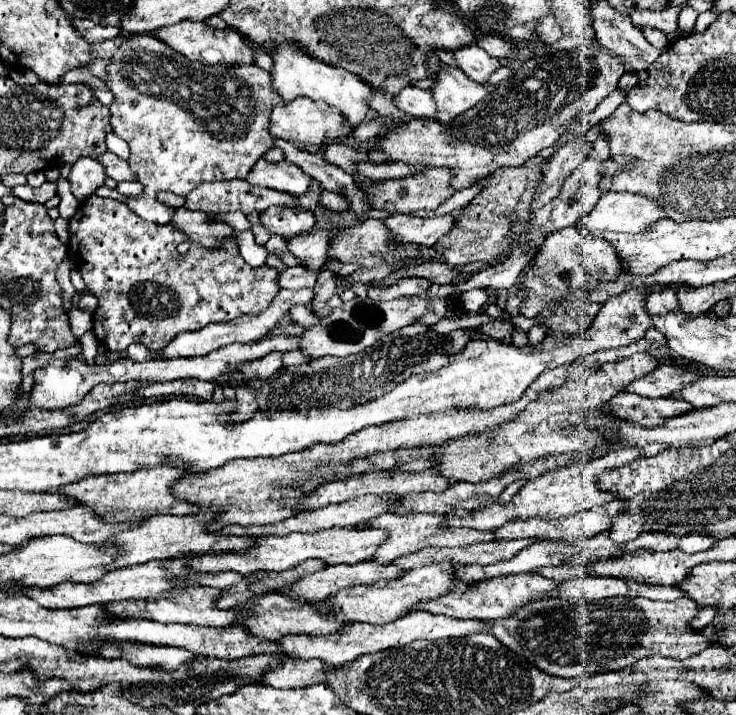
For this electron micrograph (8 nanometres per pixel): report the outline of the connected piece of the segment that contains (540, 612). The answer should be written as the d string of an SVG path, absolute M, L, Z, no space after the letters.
M612 597L604 601L572 601L572 599L544 599L530 601L516 617L500 621L484 621L492 625L492 633L500 643L520 653L532 665L556 677L588 677L604 671L616 671L634 665L652 653L672 659L688 659L712 645L710 637L696 635L688 629L688 621L698 613L692 599L680 597L672 603Z

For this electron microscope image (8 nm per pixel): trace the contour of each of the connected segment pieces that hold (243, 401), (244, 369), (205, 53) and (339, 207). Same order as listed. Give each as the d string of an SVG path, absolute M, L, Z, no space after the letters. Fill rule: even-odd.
M240 385L236 387L236 413L228 415L228 417L220 417L220 421L248 421L248 417L252 417L252 413L256 413L256 391L250 389L248 385Z
M268 353L268 357L260 357L256 361L248 361L244 365L240 365L240 373L244 375L246 381L254 379L254 377L262 377L262 379L268 379L272 377L278 369L282 367L282 355L280 353Z
M180 21L176 25L170 27L160 27L154 31L154 35L168 43L172 49L176 49L178 53L184 53L184 57L188 57L190 61L200 61L204 65L230 65L230 63L254 63L254 53L250 49L250 45L244 41L242 33L238 33L232 27L226 29L214 29L210 27L206 21Z
M322 189L318 197L318 205L330 213L344 213L350 209L350 199L344 193L332 193L332 191Z

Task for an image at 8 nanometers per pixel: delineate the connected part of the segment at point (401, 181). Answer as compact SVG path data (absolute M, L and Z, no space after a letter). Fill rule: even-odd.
M430 168L426 173L416 173L398 179L364 179L358 181L358 189L364 191L372 209L384 209L388 213L414 213L414 211L434 211L440 207L454 191L450 187L451 171L446 168Z

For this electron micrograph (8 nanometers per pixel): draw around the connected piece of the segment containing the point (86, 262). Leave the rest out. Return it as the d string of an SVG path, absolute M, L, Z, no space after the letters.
M90 195L70 219L68 259L80 271L86 289L96 295L98 307L94 317L94 335L108 351L126 351L130 343L142 343L148 349L164 349L176 335L198 331L208 323L228 323L242 315L258 315L278 293L278 271L272 267L250 267L238 253L236 241L226 241L224 249L210 251L198 243L180 255L178 245L188 241L176 225L156 225L138 217L126 203Z

